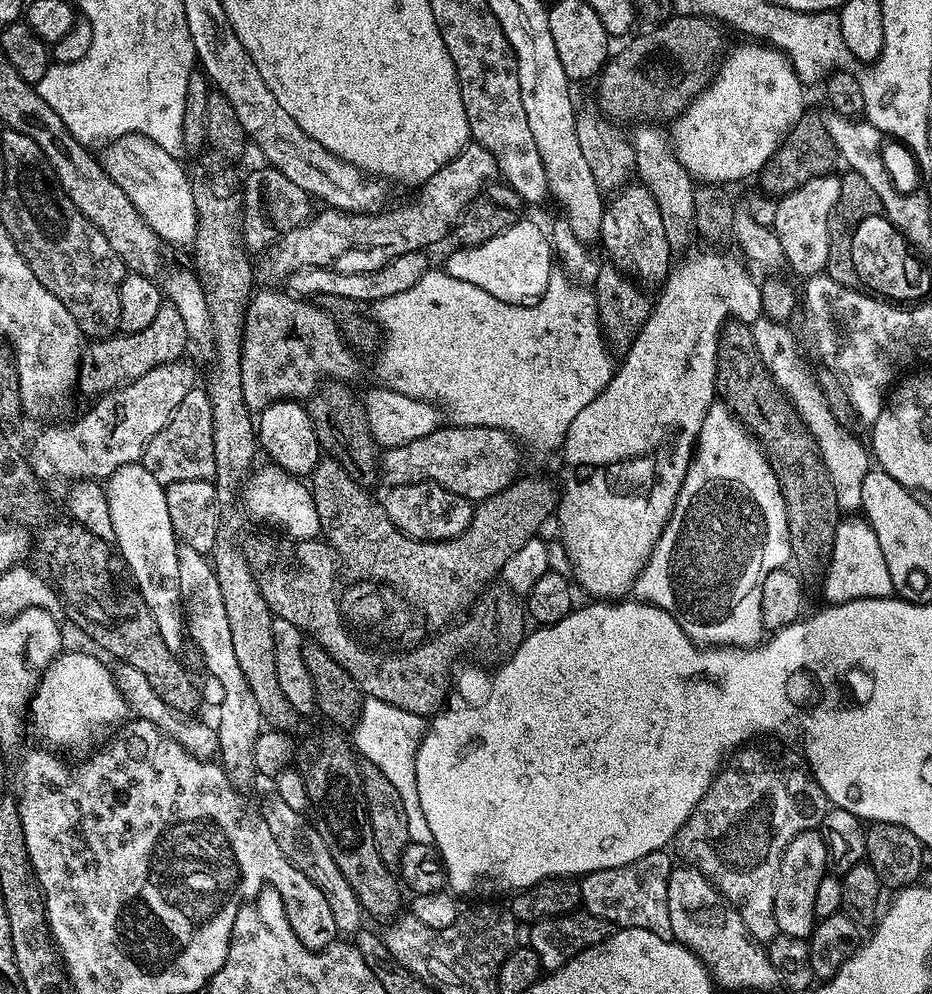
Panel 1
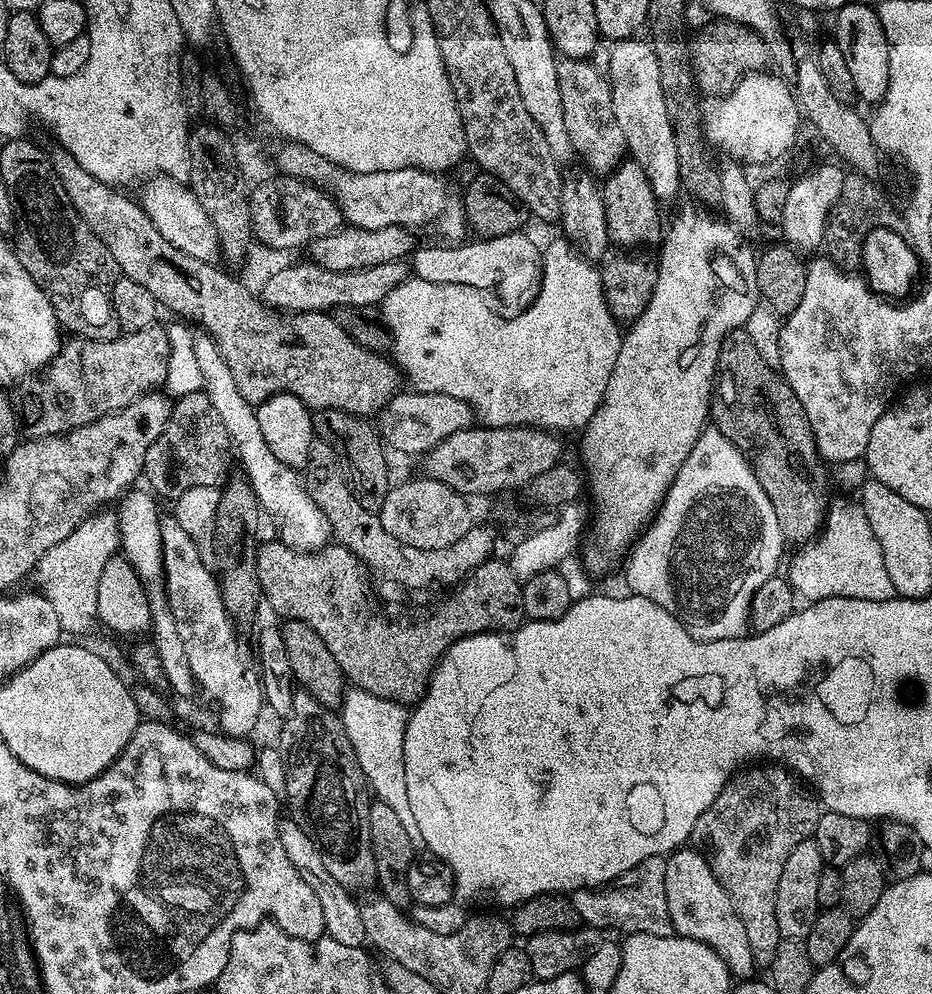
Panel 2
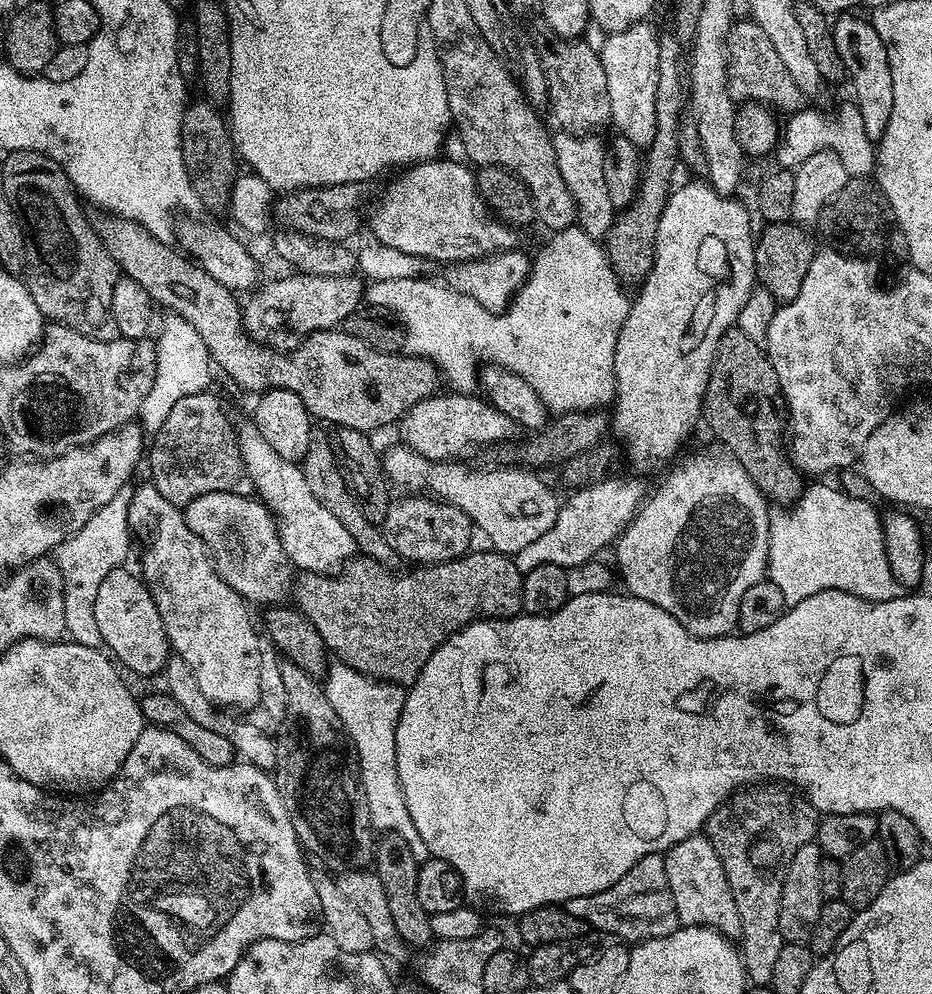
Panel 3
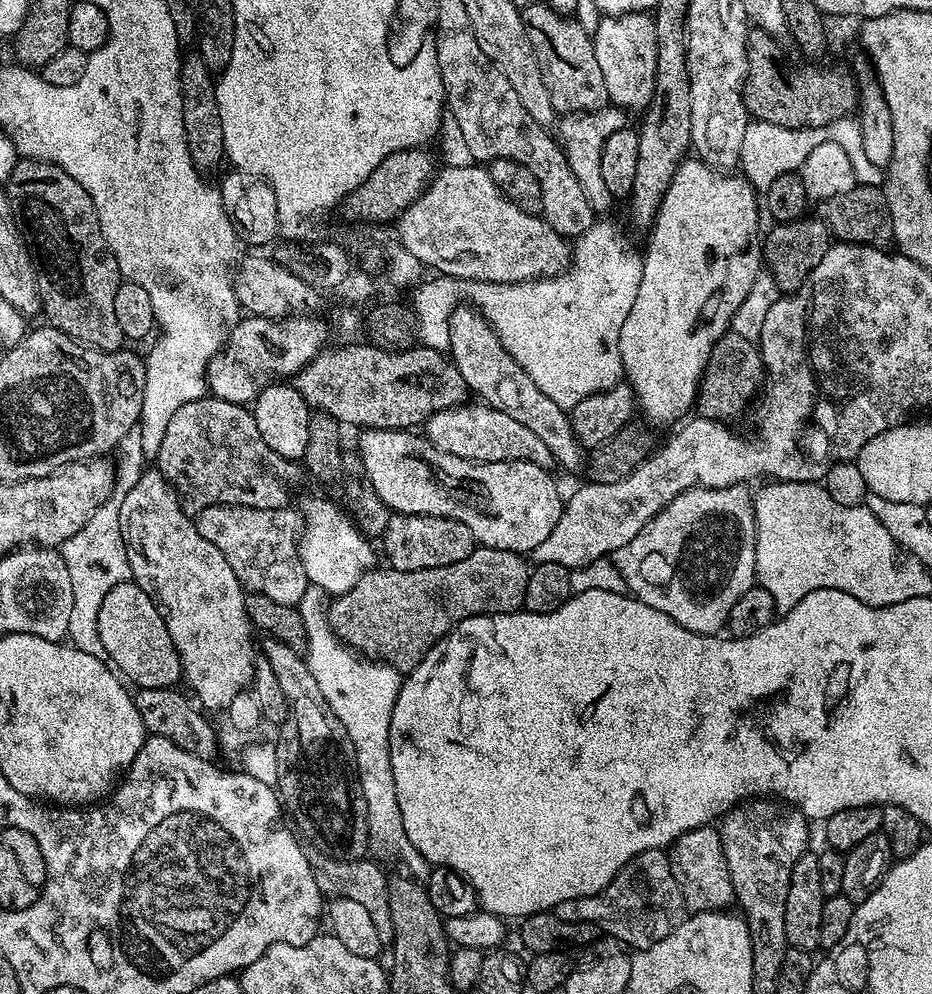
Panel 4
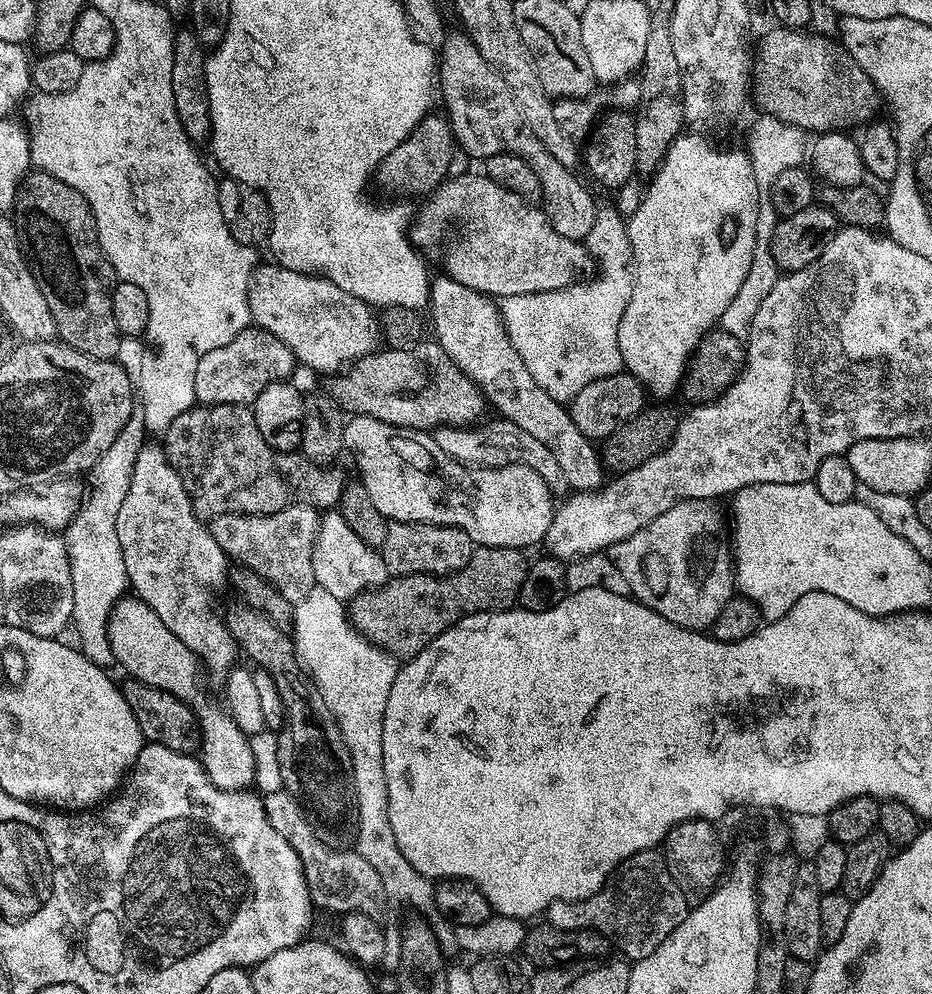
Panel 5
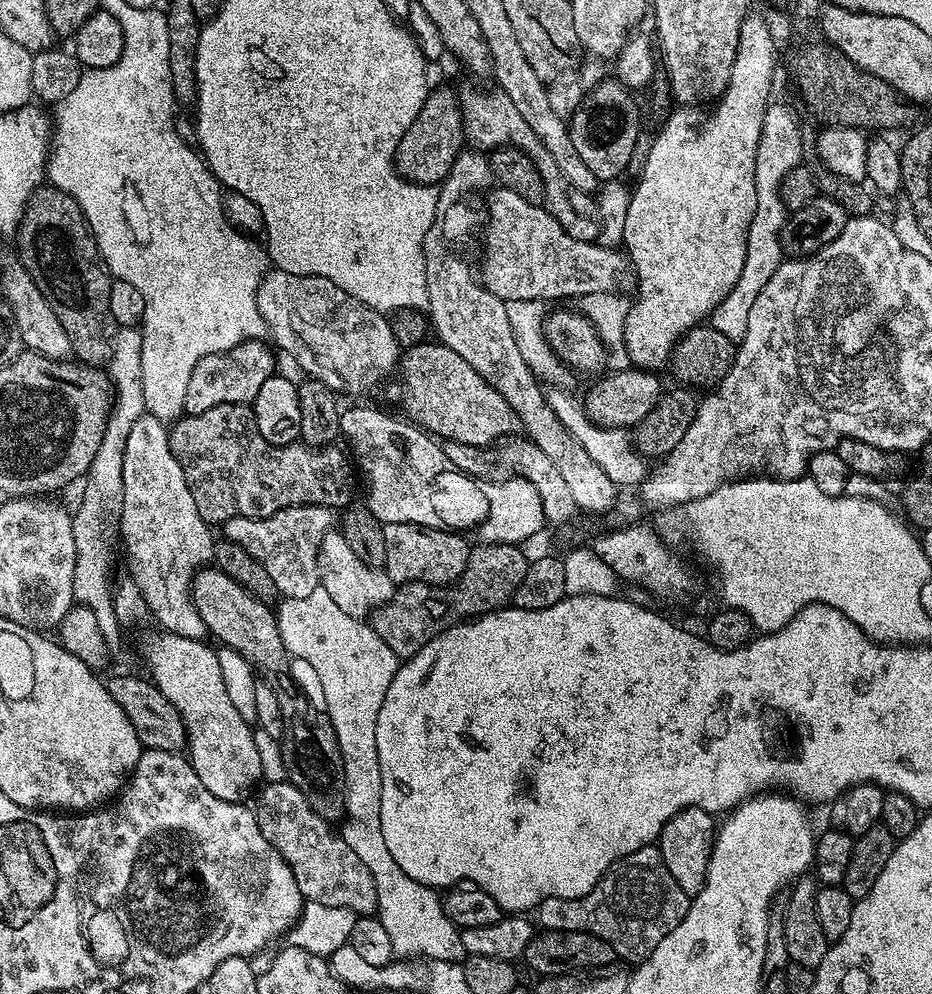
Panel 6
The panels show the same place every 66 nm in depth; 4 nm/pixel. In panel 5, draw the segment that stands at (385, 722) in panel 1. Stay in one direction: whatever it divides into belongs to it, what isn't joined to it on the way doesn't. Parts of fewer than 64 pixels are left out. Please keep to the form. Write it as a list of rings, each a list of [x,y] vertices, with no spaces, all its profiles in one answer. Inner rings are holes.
[[[318,586],[310,590],[310,594],[306,594],[306,598],[295,601],[294,611],[292,613],[292,622],[290,625],[290,635],[292,643],[298,649],[298,655],[301,661],[306,662],[306,672],[309,677],[314,678],[317,685],[322,686],[324,693],[324,701],[326,706],[334,714],[334,718],[338,722],[338,726],[342,730],[342,738],[346,742],[346,746],[352,752],[352,781],[356,787],[356,827],[354,829],[355,851],[362,854],[362,858],[366,858],[366,862],[370,862],[370,866],[374,866],[374,870],[378,870],[378,878],[382,878],[382,886],[384,887],[385,897],[389,901],[392,900],[396,904],[409,904],[412,908],[417,908],[420,912],[432,912],[434,905],[432,903],[432,894],[434,891],[433,881],[428,877],[418,874],[418,870],[414,870],[414,866],[410,866],[410,862],[406,860],[406,854],[402,854],[402,850],[398,850],[398,842],[394,842],[394,830],[390,830],[390,818],[388,817],[388,783],[386,782],[386,774],[384,773],[384,763],[382,762],[382,718],[386,714],[386,698],[390,698],[390,686],[394,686],[394,678],[398,671],[397,657],[391,656],[389,652],[385,652],[383,648],[379,648],[377,644],[372,644],[364,635],[354,627],[350,619],[349,609],[346,607],[345,601],[334,598],[334,594],[330,594],[330,590],[322,590]]]

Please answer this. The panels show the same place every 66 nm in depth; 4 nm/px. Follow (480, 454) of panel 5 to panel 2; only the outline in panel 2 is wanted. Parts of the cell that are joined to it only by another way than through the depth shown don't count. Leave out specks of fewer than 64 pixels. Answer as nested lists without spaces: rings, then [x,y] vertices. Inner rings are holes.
[[[401,390],[385,406],[384,411],[379,413],[379,420],[379,434],[392,452],[405,452],[408,456],[420,458],[431,448],[450,438],[450,434],[465,432],[467,428],[473,427],[474,413],[469,404],[458,398],[450,398],[450,394]]]

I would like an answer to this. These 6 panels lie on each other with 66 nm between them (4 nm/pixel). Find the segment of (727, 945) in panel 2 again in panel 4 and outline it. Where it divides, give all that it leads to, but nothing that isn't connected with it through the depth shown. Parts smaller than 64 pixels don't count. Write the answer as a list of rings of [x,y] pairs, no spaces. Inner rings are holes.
[[[715,827],[695,828],[673,840],[668,861],[674,874],[674,882],[678,882],[678,890],[682,890],[684,907],[689,913],[718,912],[733,903],[734,886],[730,870],[726,866],[720,834]]]

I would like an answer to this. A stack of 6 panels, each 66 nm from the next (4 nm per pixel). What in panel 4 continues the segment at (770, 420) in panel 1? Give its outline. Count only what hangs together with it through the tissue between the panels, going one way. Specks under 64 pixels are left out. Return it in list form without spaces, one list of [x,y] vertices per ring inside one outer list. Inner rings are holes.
[[[729,330],[712,347],[712,353],[706,362],[700,379],[700,388],[696,392],[695,415],[707,420],[732,422],[732,419],[743,410],[744,403],[759,388],[761,391],[765,380],[764,363],[760,357],[759,347],[753,341],[742,338],[737,332]]]

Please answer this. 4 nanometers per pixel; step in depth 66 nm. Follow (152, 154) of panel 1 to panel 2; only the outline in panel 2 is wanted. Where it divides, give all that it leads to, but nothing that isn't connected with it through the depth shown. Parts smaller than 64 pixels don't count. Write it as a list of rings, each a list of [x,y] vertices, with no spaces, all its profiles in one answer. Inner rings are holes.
[[[156,174],[144,186],[144,193],[138,196],[139,203],[150,218],[150,222],[158,226],[158,234],[162,234],[162,238],[166,238],[170,246],[182,250],[182,254],[190,254],[190,258],[209,262],[215,261],[217,259],[215,256],[221,255],[220,236],[187,183],[180,181],[179,184],[176,178],[168,174]]]

